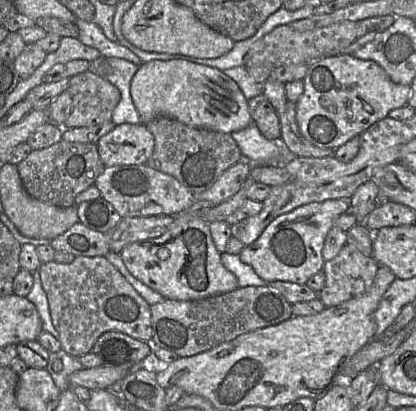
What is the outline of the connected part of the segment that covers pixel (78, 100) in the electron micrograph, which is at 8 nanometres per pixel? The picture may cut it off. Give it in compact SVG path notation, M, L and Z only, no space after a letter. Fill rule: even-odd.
M86 71L70 78L67 90L72 97L73 109L63 128L89 127L111 121L114 109L121 98L116 86L93 71Z

